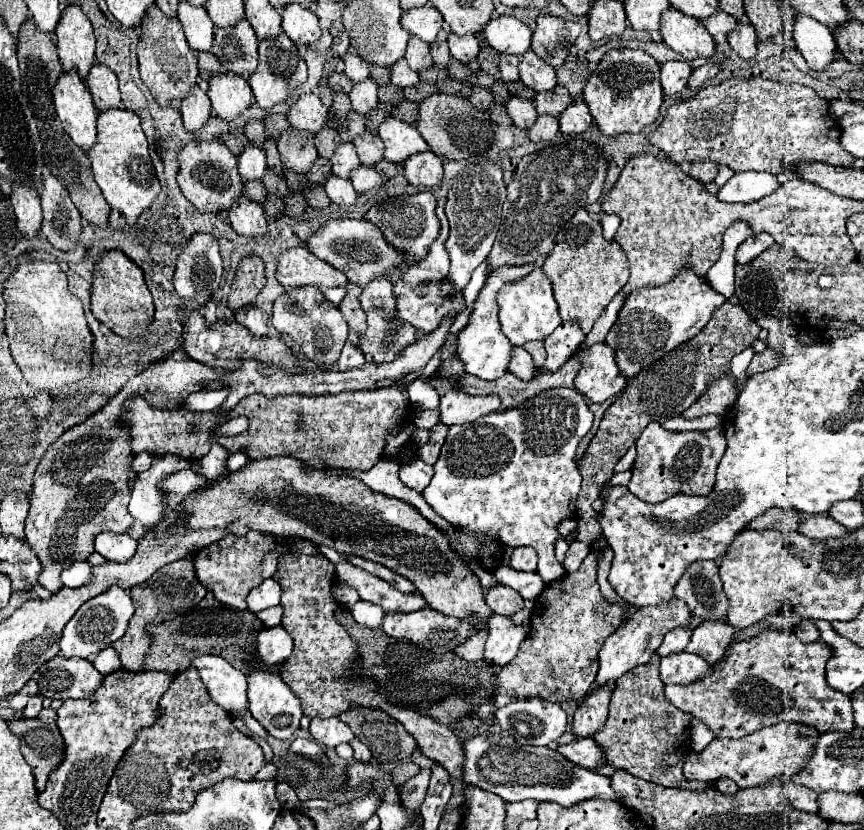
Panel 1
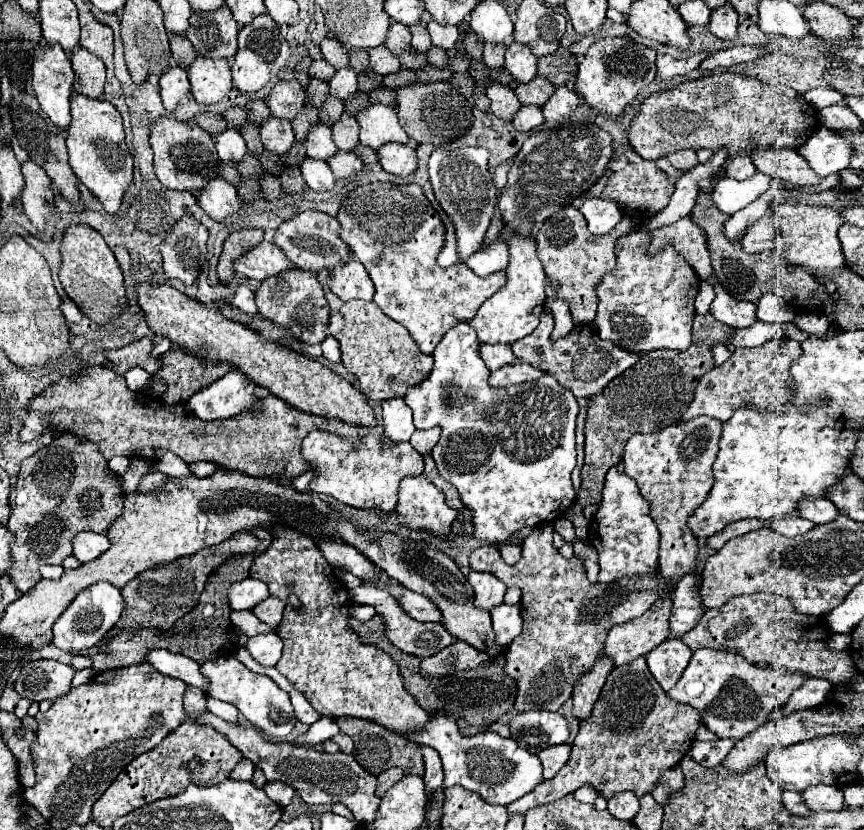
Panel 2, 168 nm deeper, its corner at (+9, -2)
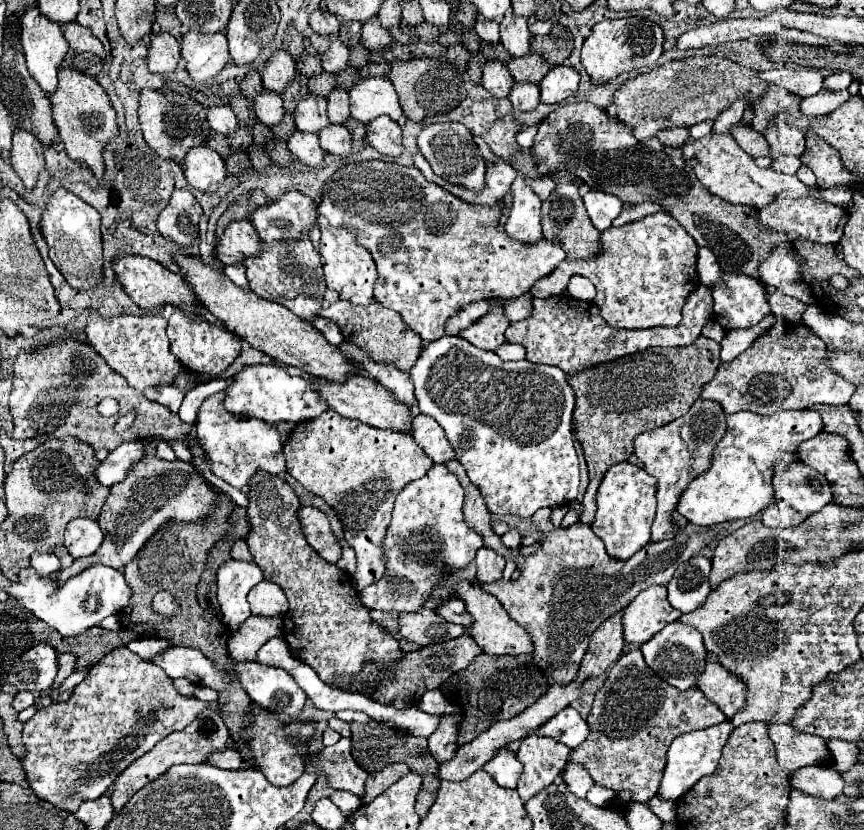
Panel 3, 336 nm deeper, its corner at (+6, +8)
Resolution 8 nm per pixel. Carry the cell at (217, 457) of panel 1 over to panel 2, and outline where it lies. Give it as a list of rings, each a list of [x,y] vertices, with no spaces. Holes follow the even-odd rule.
[[[166,454],[166,456],[156,464],[156,468],[158,468],[160,472],[164,472],[166,476],[172,476],[172,478],[184,478],[184,476],[190,476],[190,474],[192,474],[190,468],[188,468],[178,456],[174,456],[174,454]]]

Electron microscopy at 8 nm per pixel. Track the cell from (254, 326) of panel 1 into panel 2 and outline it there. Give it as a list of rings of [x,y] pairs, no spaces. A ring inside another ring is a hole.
[[[238,286],[232,298],[232,306],[238,308],[240,312],[248,312],[248,314],[258,314],[256,302],[254,302],[254,292],[248,286]]]

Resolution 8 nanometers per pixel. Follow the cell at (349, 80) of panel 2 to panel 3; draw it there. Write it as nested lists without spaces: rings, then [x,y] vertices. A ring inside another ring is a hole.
[[[335,38],[329,44],[329,50],[321,56],[321,66],[325,72],[337,74],[339,70],[343,70],[347,66],[347,60],[349,60],[349,50],[343,46],[341,40]]]

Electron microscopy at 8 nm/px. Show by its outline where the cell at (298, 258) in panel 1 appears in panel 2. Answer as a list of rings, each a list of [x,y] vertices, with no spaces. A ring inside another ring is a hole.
[[[260,242],[256,248],[246,252],[234,264],[236,274],[250,278],[250,280],[266,280],[274,274],[294,270],[294,264],[286,258],[286,254],[272,242]]]

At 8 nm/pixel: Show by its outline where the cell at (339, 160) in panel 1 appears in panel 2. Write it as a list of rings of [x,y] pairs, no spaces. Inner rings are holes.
[[[324,124],[314,126],[310,130],[310,140],[306,140],[306,154],[314,160],[328,162],[336,152],[338,152],[338,148],[334,146],[330,128],[324,126]]]

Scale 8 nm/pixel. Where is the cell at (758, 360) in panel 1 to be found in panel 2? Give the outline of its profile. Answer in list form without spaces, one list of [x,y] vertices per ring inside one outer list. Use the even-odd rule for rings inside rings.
[[[774,338],[756,348],[736,348],[730,356],[730,362],[716,366],[700,378],[694,392],[694,400],[682,420],[710,416],[718,418],[720,422],[726,422],[734,414],[734,410],[738,410],[738,406],[746,402],[754,404],[756,410],[782,410],[782,406],[786,404],[786,378],[790,376],[788,368],[792,358],[796,358],[800,352],[800,342],[790,338]]]

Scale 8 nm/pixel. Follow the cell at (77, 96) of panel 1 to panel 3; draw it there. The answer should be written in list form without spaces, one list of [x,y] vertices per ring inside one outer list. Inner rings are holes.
[[[31,6],[25,10],[23,18],[21,18],[21,44],[23,44],[23,54],[25,54],[25,62],[27,68],[31,72],[31,76],[41,84],[41,88],[45,92],[53,92],[53,88],[57,88],[57,70],[63,64],[63,58],[67,54],[67,40],[63,38],[63,32],[59,28],[57,22],[45,18],[37,6]]]

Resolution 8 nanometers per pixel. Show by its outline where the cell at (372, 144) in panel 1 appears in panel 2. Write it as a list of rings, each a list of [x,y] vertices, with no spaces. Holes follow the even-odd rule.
[[[344,114],[334,126],[332,126],[332,138],[334,138],[334,144],[338,146],[338,150],[342,152],[352,152],[360,140],[358,140],[358,122],[356,118]]]

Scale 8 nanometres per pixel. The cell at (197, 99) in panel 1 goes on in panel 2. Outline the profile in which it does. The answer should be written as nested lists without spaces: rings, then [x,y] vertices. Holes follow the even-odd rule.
[[[172,66],[162,78],[160,78],[160,96],[168,112],[174,112],[184,100],[190,96],[190,80],[186,70],[180,66]]]

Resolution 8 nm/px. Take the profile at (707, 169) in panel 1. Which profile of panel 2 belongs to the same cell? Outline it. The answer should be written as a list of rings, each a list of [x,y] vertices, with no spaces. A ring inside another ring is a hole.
[[[680,150],[680,152],[674,152],[668,156],[668,160],[672,162],[672,166],[680,172],[690,172],[694,166],[698,166],[698,156],[694,150]]]

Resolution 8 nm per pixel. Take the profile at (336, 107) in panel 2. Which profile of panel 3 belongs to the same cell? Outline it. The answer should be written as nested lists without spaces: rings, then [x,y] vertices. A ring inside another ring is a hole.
[[[321,72],[321,74],[315,74],[309,78],[309,90],[319,96],[327,96],[335,86],[337,86],[335,76],[327,74],[327,72]]]

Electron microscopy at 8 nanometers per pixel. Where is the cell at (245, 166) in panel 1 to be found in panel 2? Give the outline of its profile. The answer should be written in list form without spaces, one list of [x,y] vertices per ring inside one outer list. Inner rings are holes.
[[[230,128],[216,138],[216,150],[222,162],[232,162],[232,164],[242,162],[246,156],[246,144],[242,134]]]

